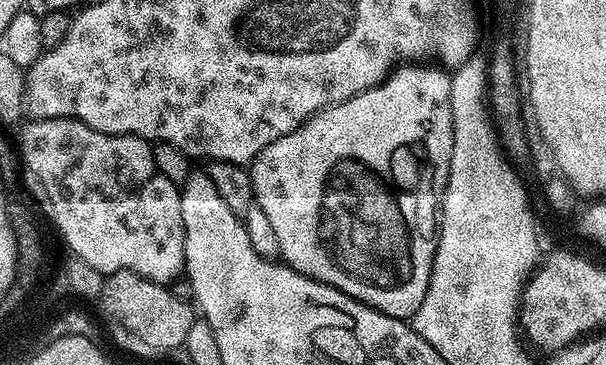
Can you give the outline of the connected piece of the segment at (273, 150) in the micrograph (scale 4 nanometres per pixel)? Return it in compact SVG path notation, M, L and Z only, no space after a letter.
M405 62L392 69L392 75L387 76L381 84L374 86L370 90L366 90L362 94L358 94L354 98L350 98L341 104L332 104L329 108L324 108L321 112L309 118L305 124L298 126L298 130L294 130L290 134L286 134L282 138L278 138L278 142L270 142L270 146L266 146L256 159L250 165L250 173L252 176L252 194L254 197L255 207L262 210L262 214L266 214L266 218L270 222L270 226L274 226L274 238L278 238L278 246L280 247L280 256L283 263L289 264L293 270L303 276L309 276L315 280L321 280L323 284L334 286L338 290L342 290L350 298L354 298L358 302L362 302L366 306L370 306L374 310L378 310L387 316L393 316L399 320L408 320L418 310L418 306L422 306L422 298L426 298L426 290L430 282L430 274L432 273L432 263L434 262L434 254L436 253L436 241L438 239L438 217L440 214L440 201L444 195L444 187L448 181L448 171L450 170L450 154L452 153L452 111L450 110L450 86L452 85L452 77L443 67L433 66L428 62Z

